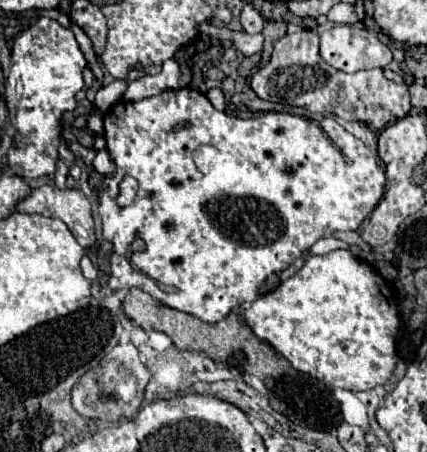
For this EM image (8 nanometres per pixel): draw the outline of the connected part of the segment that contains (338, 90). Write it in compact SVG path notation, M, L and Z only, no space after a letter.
M287 24L287 33L275 43L271 61L251 77L251 87L257 97L273 103L305 107L313 113L333 113L347 121L367 121L373 129L385 129L409 113L411 105L407 85L389 81L379 67L357 73L343 73L327 65L319 57L317 34L316 29Z

